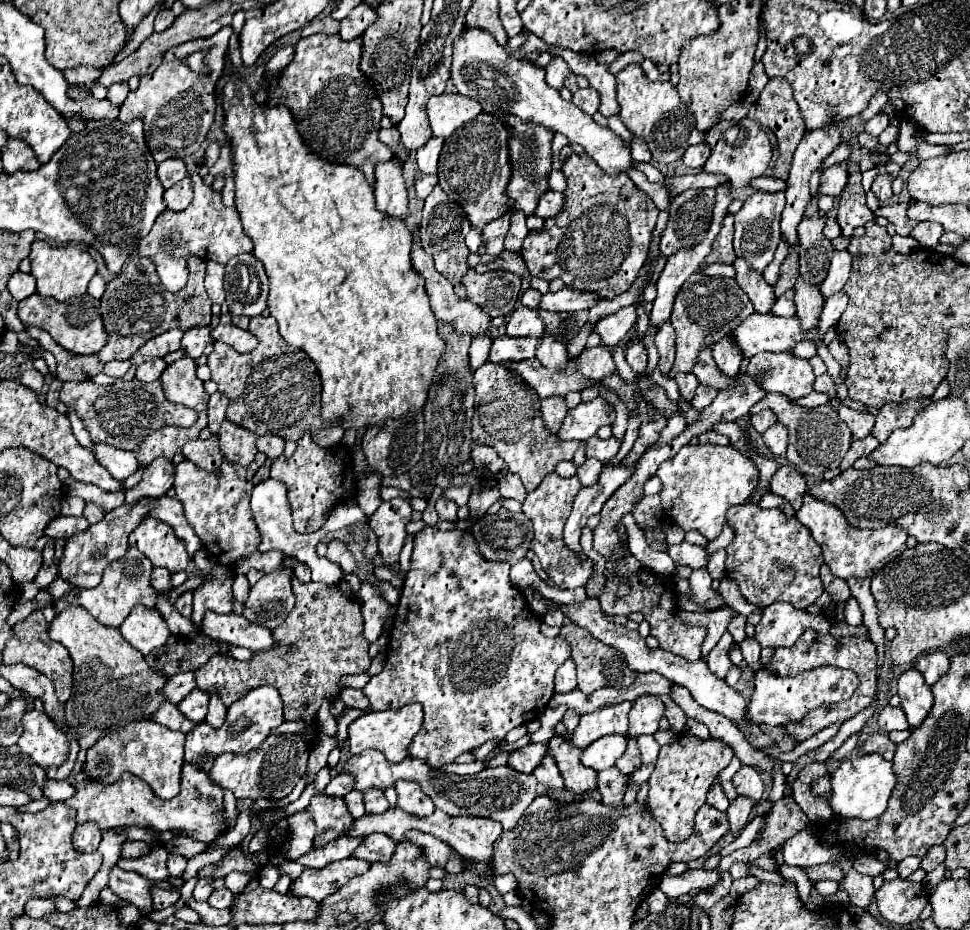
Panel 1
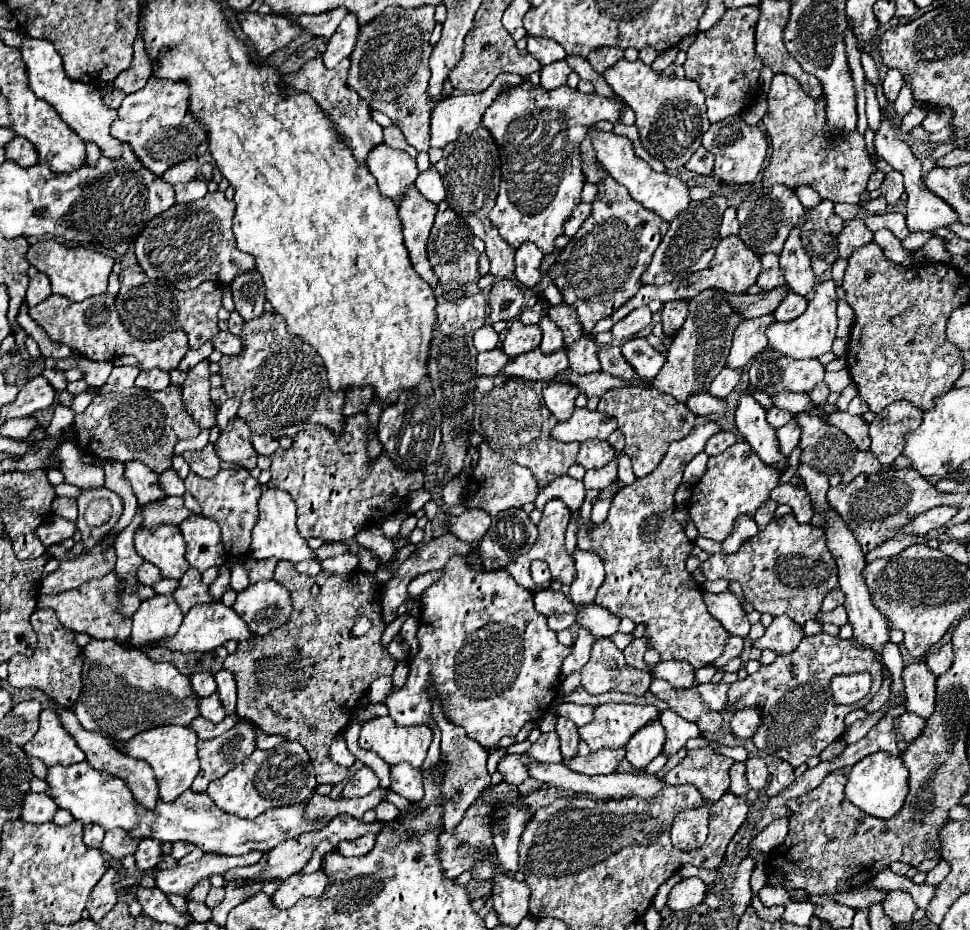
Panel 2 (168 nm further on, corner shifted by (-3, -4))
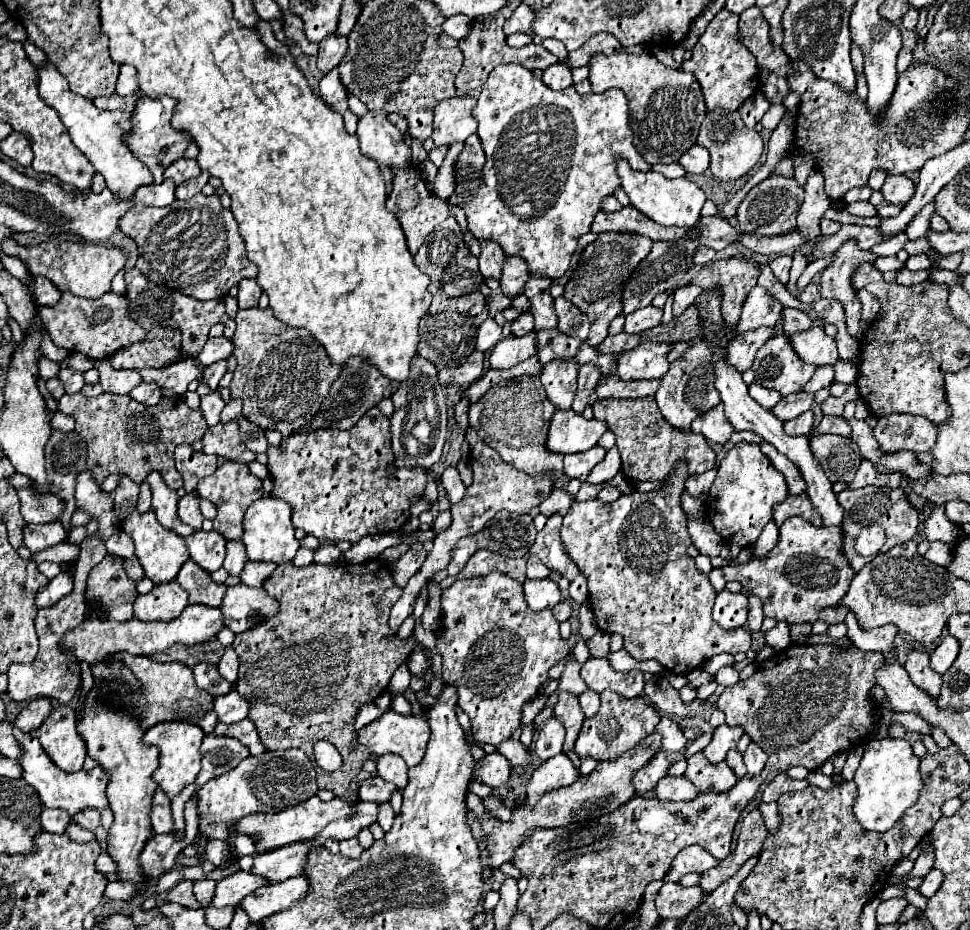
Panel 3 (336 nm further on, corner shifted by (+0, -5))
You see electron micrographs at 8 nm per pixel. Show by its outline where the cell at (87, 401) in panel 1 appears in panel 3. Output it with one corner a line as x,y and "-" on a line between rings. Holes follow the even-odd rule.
101,393
99,397
77,403
71,397
59,399
59,411
75,419
75,433
89,445
87,467
95,473
97,483
107,475
125,471
133,481
141,483
149,471
159,471
171,489
179,489
183,479
173,463
173,449
181,443
193,443
207,431
203,413
191,411
183,397
161,397
157,405
141,405
129,395

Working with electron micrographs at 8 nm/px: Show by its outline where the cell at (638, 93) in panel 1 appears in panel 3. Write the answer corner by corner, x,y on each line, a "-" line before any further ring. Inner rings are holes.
619,51
615,55
593,55
589,63
589,81
593,93
603,93
613,87
627,93
633,145
647,163
675,163
681,153
695,145
707,107
693,73
665,67
647,51
639,55

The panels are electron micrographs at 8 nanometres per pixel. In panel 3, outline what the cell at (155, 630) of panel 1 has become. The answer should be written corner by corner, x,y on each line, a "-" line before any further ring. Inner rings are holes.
177,581
161,583
151,593
139,595
133,605
133,617
139,621
173,621
187,607
187,593

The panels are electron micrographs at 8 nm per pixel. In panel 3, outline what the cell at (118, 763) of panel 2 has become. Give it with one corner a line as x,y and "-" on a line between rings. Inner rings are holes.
157,787
153,795
151,805
151,825
155,833
171,833
173,821
171,821
171,801
165,797
165,793

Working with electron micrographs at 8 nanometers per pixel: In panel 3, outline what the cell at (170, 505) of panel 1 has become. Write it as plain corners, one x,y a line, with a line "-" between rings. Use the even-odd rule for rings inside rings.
199,529
187,537
187,549
191,553
191,559
209,573
217,571
223,565
225,545
227,541
215,529
211,531

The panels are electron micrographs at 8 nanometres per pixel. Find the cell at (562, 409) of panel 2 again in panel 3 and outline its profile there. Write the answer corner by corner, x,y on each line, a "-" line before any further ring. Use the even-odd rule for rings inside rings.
551,361
543,367
541,383
545,385
549,401
557,409
571,409
577,393
577,371
579,365
575,361

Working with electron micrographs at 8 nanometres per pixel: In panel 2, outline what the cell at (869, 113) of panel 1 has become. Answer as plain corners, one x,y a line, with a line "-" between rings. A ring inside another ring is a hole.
888,70
886,78
884,78
884,82
882,82
882,88
884,88
884,94
886,94
886,98
890,100
890,104
896,100
902,84
904,84
902,72
900,72
900,70

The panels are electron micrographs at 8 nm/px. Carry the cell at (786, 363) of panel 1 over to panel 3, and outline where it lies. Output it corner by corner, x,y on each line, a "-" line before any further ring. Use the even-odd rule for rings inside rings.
785,335
769,339
755,355
755,383
775,389
781,395
797,393
813,377
817,365
803,363

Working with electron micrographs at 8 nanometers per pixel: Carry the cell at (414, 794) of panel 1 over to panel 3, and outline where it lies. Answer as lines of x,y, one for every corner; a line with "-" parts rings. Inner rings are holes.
381,755
377,757
377,773
385,779
397,785
397,789
405,789
407,785
407,765
399,755

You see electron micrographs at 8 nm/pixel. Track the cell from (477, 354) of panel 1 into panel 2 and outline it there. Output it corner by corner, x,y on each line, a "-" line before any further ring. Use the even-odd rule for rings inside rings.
482,326
480,330
476,330
474,334
474,346
478,352
484,350
492,350
498,346
498,332
492,326

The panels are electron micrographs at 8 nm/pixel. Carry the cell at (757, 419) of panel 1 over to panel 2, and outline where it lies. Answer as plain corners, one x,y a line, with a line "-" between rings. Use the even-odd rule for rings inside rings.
770,408
768,410
768,424
772,424
772,428
780,428
784,424
788,424
794,418
794,414
790,414
788,410
778,410
778,408

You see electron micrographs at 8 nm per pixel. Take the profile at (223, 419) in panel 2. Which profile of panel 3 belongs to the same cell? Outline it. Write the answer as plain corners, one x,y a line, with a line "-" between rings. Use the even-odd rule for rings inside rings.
231,399
231,401
225,405
223,413
221,413
221,423
229,423
229,421
237,419
239,415
241,415
241,401
239,401
239,399

